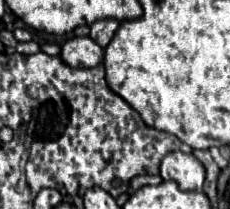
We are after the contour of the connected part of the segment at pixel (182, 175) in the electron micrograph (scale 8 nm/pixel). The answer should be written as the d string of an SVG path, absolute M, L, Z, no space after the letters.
M170 152L160 164L160 176L164 180L174 180L182 190L202 190L204 166L196 156L184 152Z

